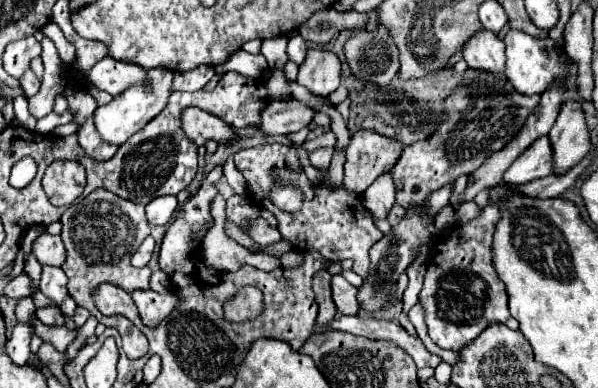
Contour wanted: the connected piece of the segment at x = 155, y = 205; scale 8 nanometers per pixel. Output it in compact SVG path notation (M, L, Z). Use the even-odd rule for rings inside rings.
M160 197L160 199L152 199L148 205L146 205L146 217L150 221L150 225L166 225L174 211L178 207L178 201L176 197Z

